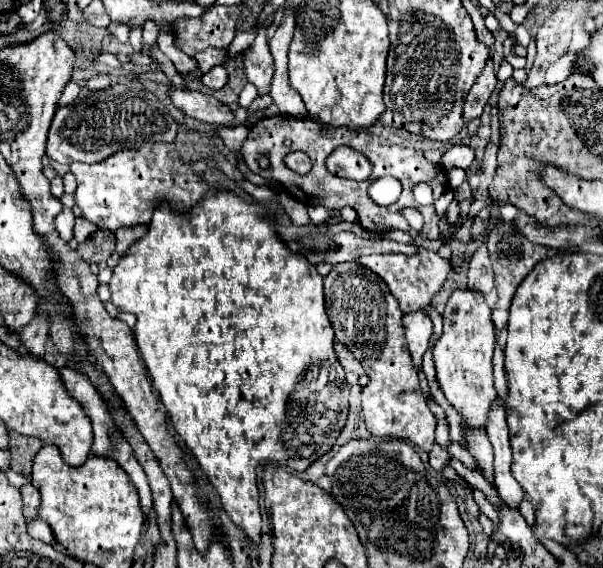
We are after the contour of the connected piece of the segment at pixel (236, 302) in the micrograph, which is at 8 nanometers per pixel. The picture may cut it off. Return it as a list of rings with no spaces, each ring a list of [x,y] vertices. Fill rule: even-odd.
[[[219,192],[217,196],[209,196],[193,206],[191,212],[179,216],[173,214],[173,210],[159,206],[149,222],[149,232],[135,242],[129,252],[121,258],[121,262],[113,268],[113,278],[109,282],[111,288],[111,302],[121,312],[133,312],[137,316],[137,348],[139,354],[149,368],[149,376],[153,386],[159,392],[161,402],[165,404],[165,410],[169,414],[173,430],[181,436],[185,446],[191,450],[203,472],[207,474],[209,482],[217,490],[221,498],[223,510],[231,516],[237,528],[243,530],[243,534],[251,542],[261,542],[261,514],[259,514],[259,492],[257,492],[257,478],[255,468],[261,460],[277,460],[281,456],[281,436],[293,436],[295,430],[299,436],[295,436],[301,442],[301,452],[289,452],[283,454],[283,460],[277,460],[279,464],[295,470],[305,472],[313,462],[317,462],[323,454],[327,454],[339,436],[339,432],[345,426],[347,412],[349,412],[349,388],[345,384],[345,370],[339,364],[335,350],[333,350],[333,328],[325,314],[323,304],[323,278],[315,270],[313,264],[309,264],[303,256],[295,256],[275,234],[273,224],[269,220],[269,214],[265,214],[259,206],[247,204],[243,198],[239,198],[235,192]],[[321,374],[327,374],[327,378],[321,378]]]

